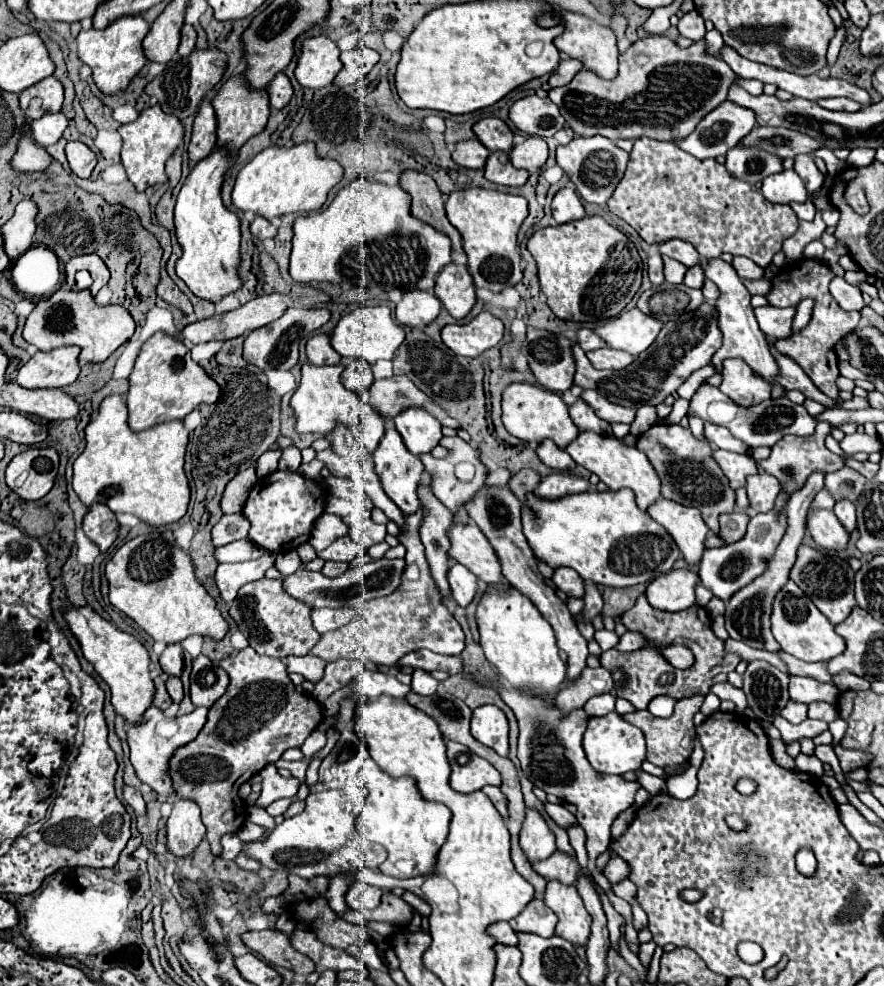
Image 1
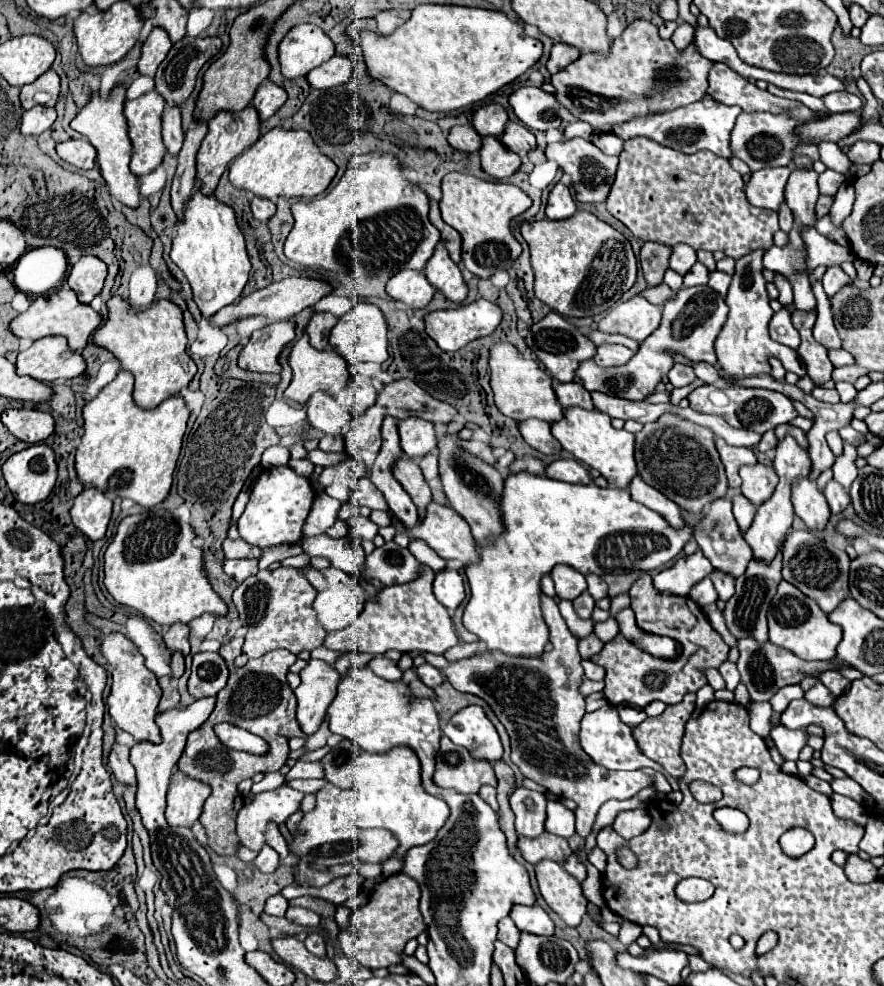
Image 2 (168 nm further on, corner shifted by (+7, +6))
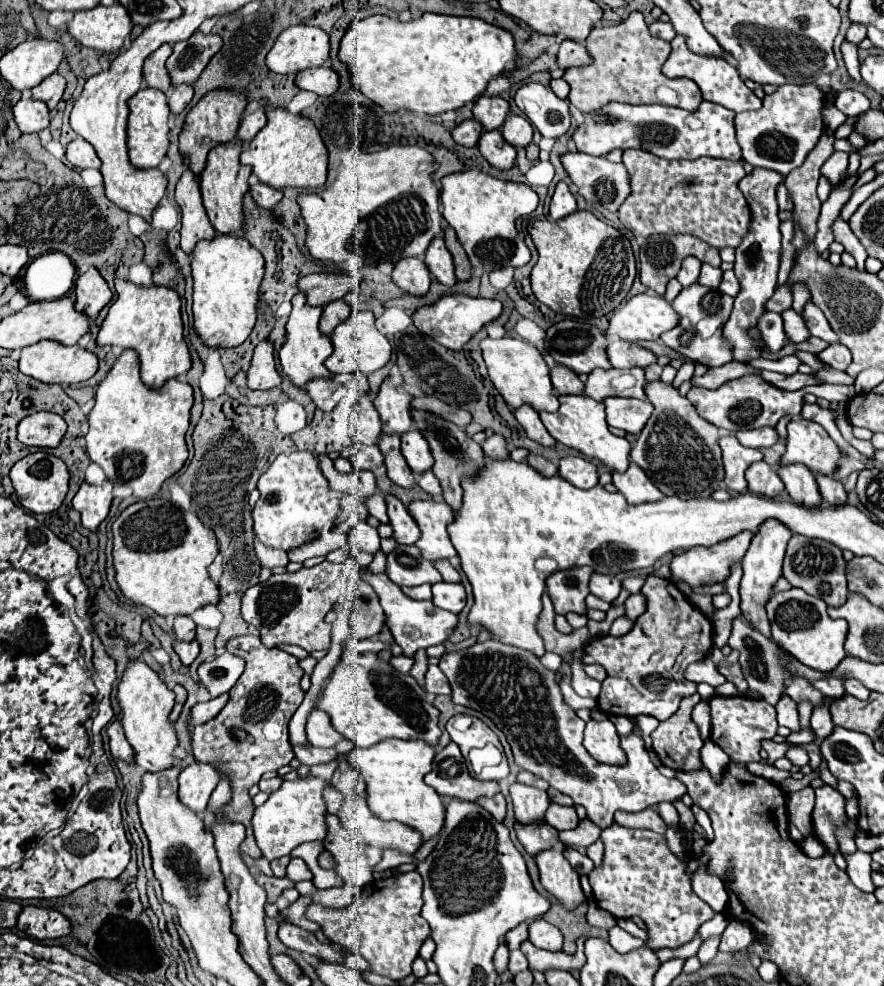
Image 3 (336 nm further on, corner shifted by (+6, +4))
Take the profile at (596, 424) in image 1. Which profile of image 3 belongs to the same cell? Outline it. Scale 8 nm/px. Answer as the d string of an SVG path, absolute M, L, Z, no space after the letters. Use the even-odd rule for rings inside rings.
M555 365L551 369L551 381L553 387L561 393L561 395L579 395L583 393L583 383L579 381L577 373L573 373L569 367L565 365Z

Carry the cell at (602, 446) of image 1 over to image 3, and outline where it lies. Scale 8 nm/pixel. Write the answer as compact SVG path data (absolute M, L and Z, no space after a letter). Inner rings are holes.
M559 395L561 407L557 413L539 413L543 425L547 431L563 445L577 449L585 457L599 459L603 465L607 465L611 471L625 471L629 465L629 451L631 445L625 437L617 437L609 431L605 421L605 405L593 401L585 395Z

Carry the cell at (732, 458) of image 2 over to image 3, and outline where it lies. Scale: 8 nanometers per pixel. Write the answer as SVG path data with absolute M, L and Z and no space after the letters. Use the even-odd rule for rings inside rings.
M733 435L721 437L719 447L723 449L723 467L725 467L725 485L731 491L745 493L747 481L745 481L745 469L763 459L763 453L759 449L743 447Z

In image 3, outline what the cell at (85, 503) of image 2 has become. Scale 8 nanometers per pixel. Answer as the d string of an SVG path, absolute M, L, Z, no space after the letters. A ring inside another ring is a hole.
M107 479L101 485L83 483L73 497L73 507L81 513L81 521L87 529L95 531L107 517L113 501L113 483Z

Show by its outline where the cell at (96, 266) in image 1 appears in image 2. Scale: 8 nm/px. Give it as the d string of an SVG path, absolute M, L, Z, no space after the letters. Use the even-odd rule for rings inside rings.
M86 255L72 265L66 283L76 291L82 303L90 303L102 291L104 279L106 279L106 263L100 261L98 257Z

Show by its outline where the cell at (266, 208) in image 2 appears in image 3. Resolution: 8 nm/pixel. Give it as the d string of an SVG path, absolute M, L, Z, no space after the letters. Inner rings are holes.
M257 183L257 185L251 187L251 195L253 195L255 203L261 205L263 209L273 209L281 201L283 191L281 189L273 189L273 187L265 185L265 183Z

